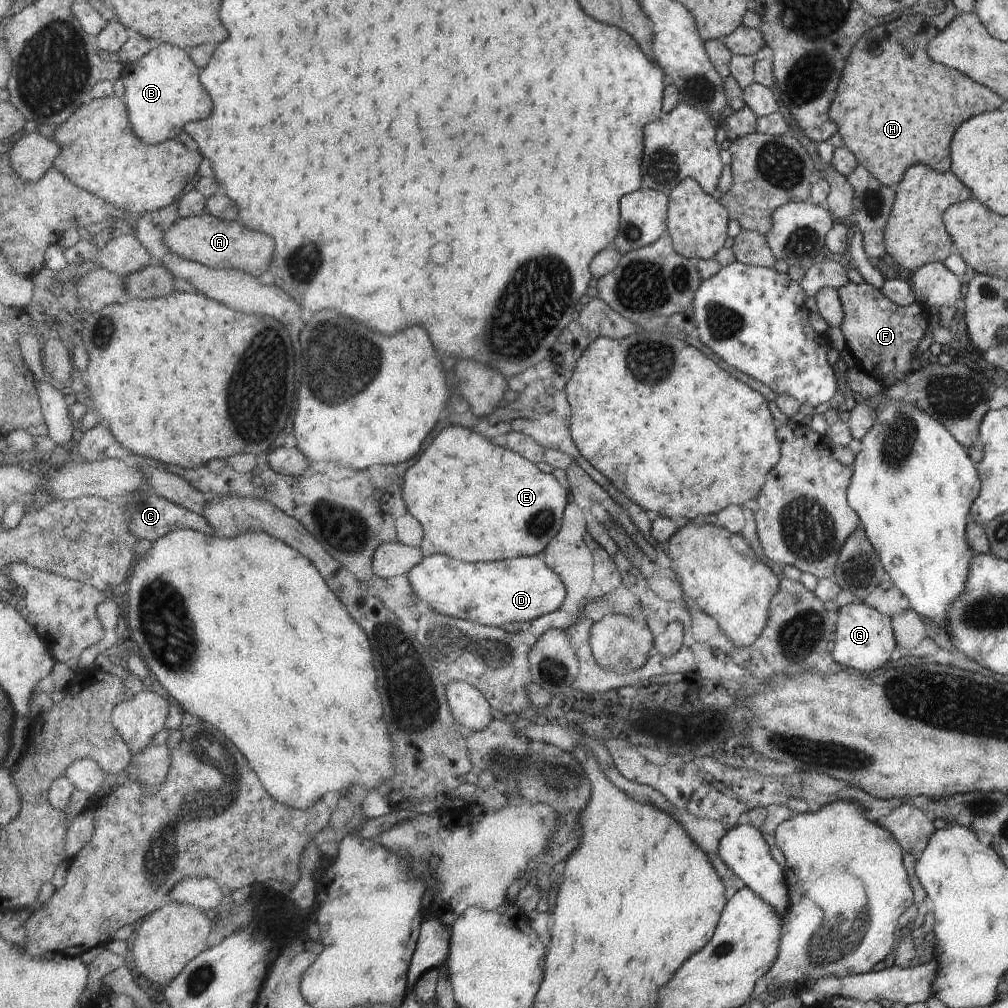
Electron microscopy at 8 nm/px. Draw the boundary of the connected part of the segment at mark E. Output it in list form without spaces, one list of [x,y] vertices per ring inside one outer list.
[[[449,426],[445,428],[433,444],[421,454],[417,464],[413,466],[405,476],[405,488],[403,488],[403,499],[409,508],[409,513],[417,518],[425,528],[425,542],[421,544],[423,557],[433,557],[437,554],[445,554],[465,563],[496,562],[518,557],[534,556],[544,553],[551,540],[561,531],[564,511],[569,505],[571,492],[561,486],[561,482],[553,474],[545,474],[537,468],[536,464],[525,459],[523,455],[516,454],[515,451],[507,447],[501,447],[487,439],[484,435],[478,434],[472,429],[463,426]]]

